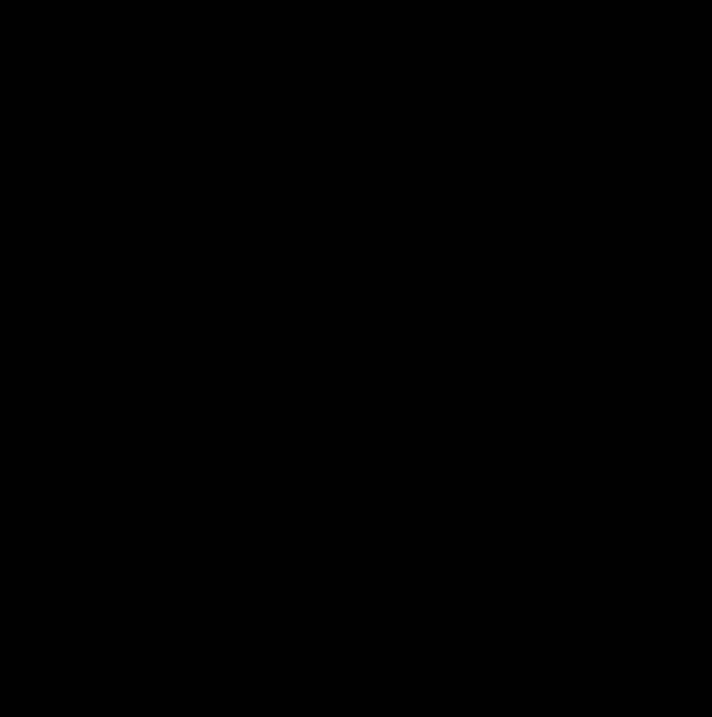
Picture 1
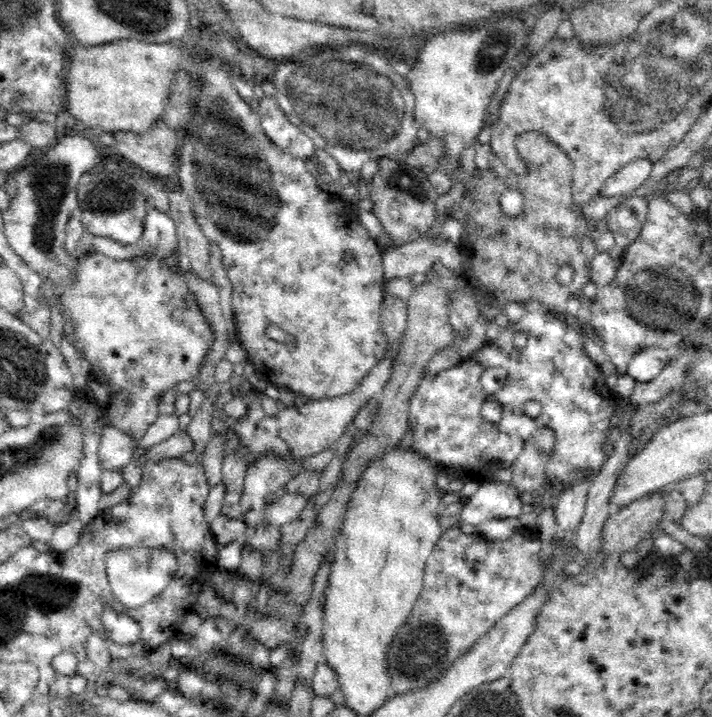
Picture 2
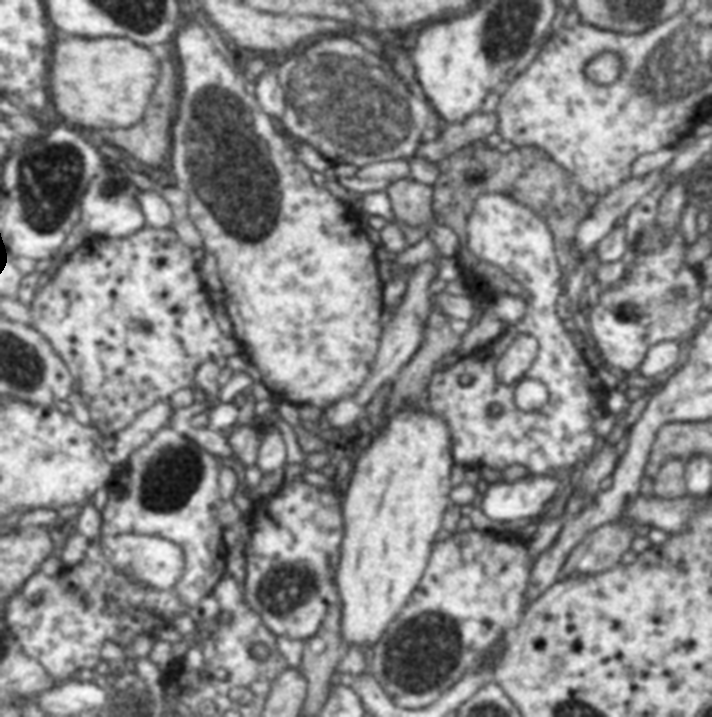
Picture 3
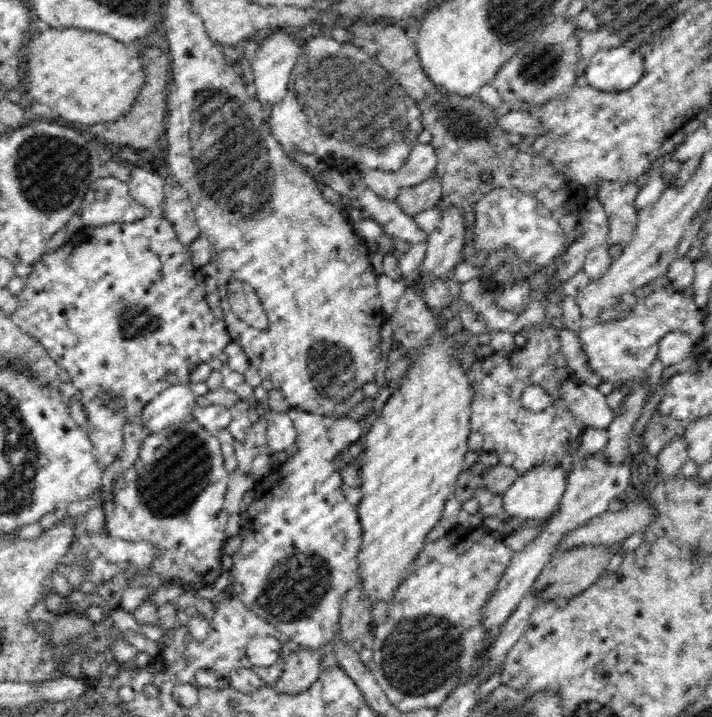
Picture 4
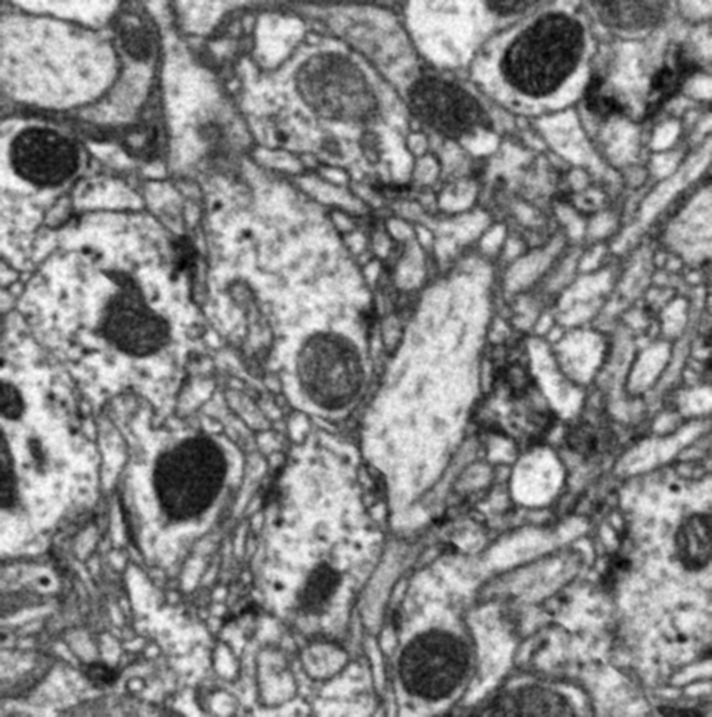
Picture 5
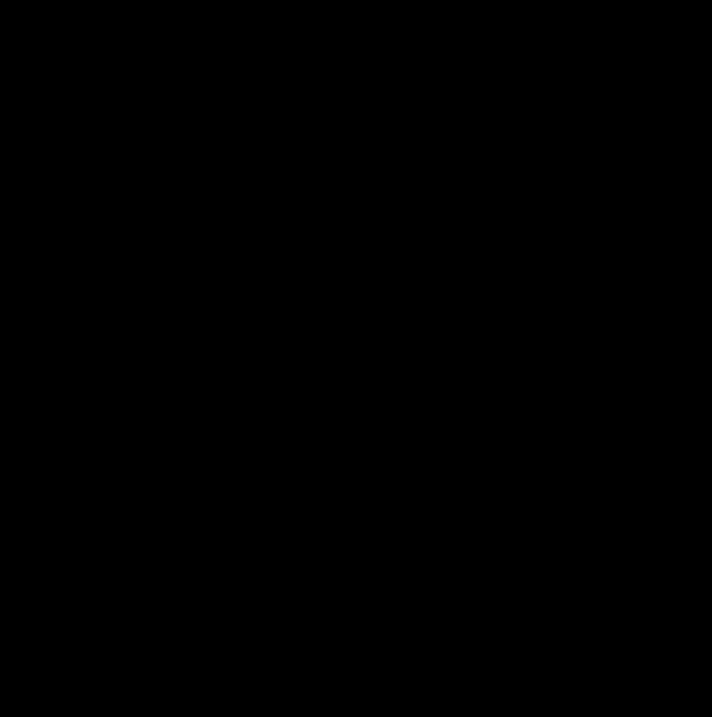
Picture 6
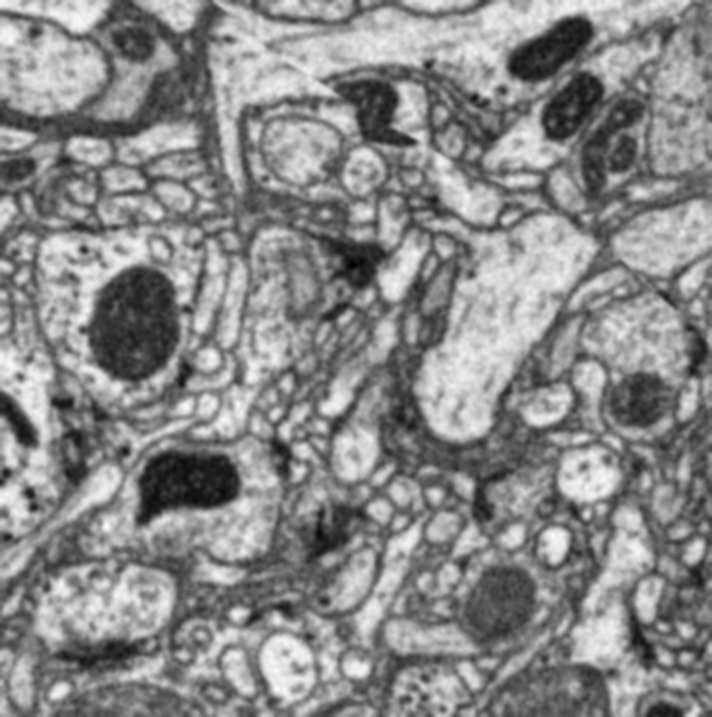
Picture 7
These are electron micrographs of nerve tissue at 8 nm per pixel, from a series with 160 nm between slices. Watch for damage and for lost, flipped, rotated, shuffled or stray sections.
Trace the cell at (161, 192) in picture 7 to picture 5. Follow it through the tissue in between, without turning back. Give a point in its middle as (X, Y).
(162, 198)

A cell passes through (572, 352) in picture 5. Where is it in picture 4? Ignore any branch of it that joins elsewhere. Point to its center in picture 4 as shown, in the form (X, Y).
(622, 351)

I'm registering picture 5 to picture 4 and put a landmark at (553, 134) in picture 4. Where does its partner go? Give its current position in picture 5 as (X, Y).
(542, 126)

